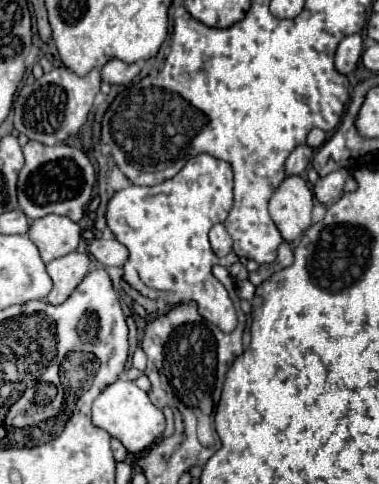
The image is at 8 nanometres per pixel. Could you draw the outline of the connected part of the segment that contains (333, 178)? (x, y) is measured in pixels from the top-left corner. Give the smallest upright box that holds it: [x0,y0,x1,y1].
[312,169,352,205]

